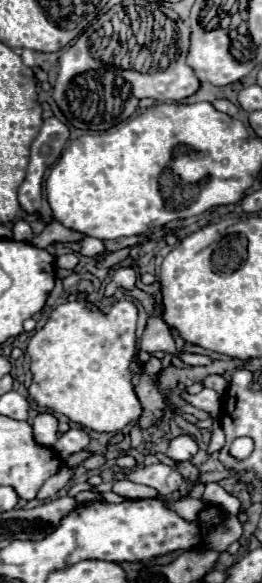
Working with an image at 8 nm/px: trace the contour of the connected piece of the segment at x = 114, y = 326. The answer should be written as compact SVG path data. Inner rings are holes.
M80 299L72 303L62 303L58 305L46 325L38 329L30 343L28 343L28 353L32 359L30 371L34 375L34 381L30 385L30 395L40 407L46 407L50 411L58 411L66 415L70 421L84 425L92 431L100 433L116 433L124 429L130 423L136 423L142 415L142 405L132 389L130 383L130 371L128 365L134 355L136 347L136 319L138 311L132 301L118 301L110 313L102 313L88 303L82 303Z

